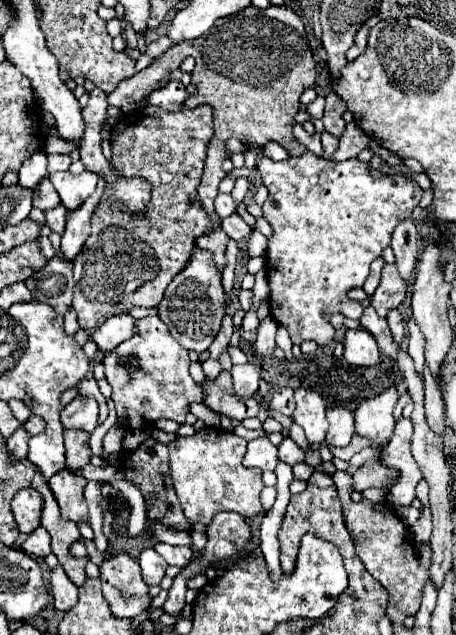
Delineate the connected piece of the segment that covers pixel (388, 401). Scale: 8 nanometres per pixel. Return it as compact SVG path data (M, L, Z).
M388 388L376 398L362 400L354 414L356 418L356 434L370 438L372 446L382 450L388 446L394 432L394 406L398 402L396 388Z

